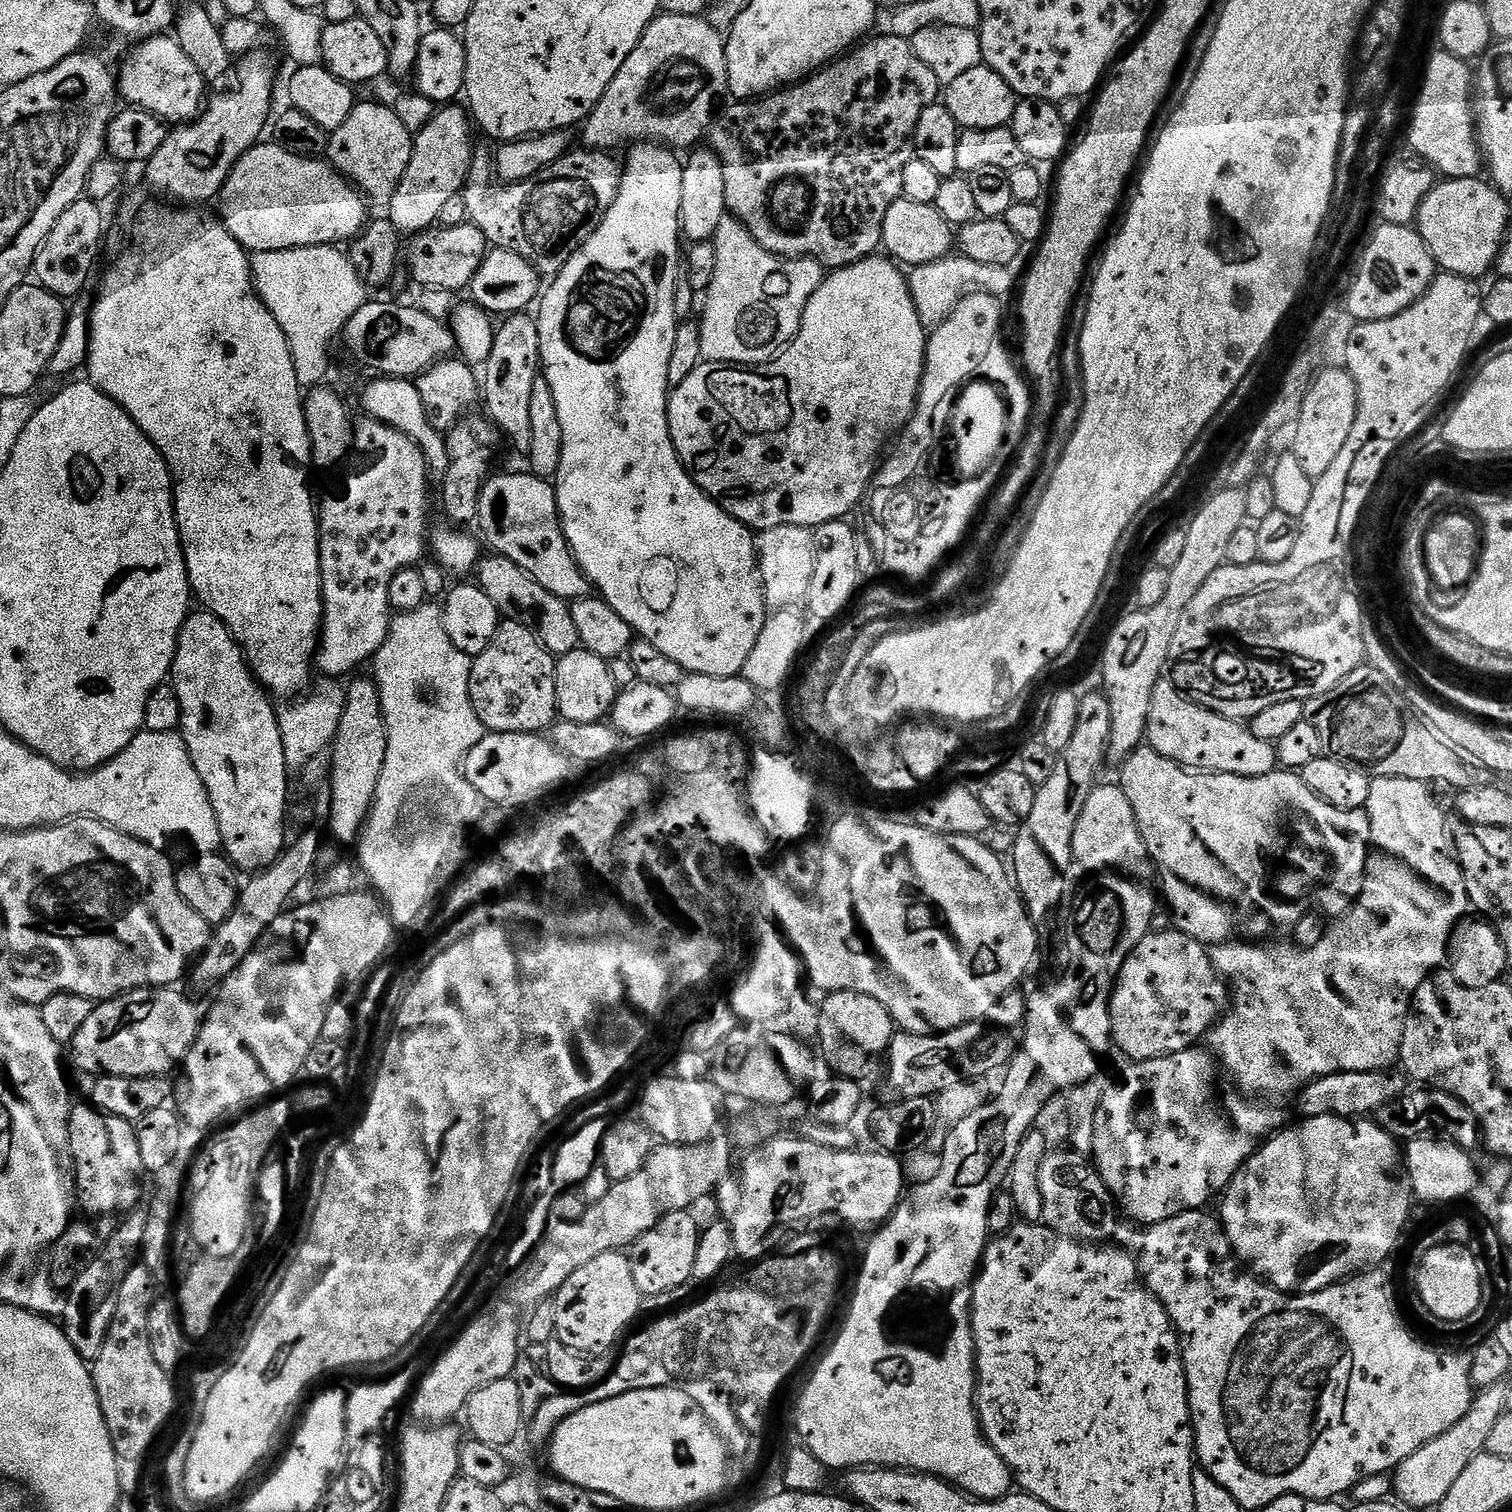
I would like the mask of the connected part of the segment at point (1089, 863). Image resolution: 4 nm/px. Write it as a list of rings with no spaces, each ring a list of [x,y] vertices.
[[[1097,783],[1086,798],[1086,806],[1082,806],[1082,814],[1078,814],[1078,826],[1074,826],[1072,858],[1079,867],[1081,864],[1091,874],[1104,874],[1109,870],[1120,874],[1136,874],[1143,864],[1149,863],[1134,806],[1130,806],[1130,798],[1126,798],[1119,783]]]

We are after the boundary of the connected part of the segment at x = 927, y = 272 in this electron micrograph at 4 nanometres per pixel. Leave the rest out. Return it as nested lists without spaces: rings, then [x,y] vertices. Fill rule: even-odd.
[[[952,254],[933,264],[912,268],[908,276],[908,289],[912,292],[920,321],[926,326],[935,326],[956,309],[956,304],[962,297],[967,296],[970,290],[991,292],[997,298],[1003,297],[1003,292],[1008,292],[1012,288],[1010,273],[1008,268],[982,266],[982,262],[974,262],[965,256]]]

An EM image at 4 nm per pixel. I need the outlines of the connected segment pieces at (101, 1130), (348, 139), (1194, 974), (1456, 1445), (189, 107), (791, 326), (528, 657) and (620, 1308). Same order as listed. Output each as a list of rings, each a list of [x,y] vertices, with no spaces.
[[[80,1102],[73,1107],[68,1119],[68,1147],[67,1155],[72,1155],[72,1168],[76,1171],[76,1184],[74,1180],[74,1200],[80,1208],[92,1218],[108,1218],[115,1212],[127,1214],[137,1207],[140,1200],[140,1176],[145,1175],[142,1166],[142,1153],[138,1150],[138,1138],[131,1120],[107,1116],[99,1112],[91,1103]]]
[[[357,103],[352,109],[350,118],[338,126],[336,132],[331,133],[328,141],[327,159],[333,168],[351,182],[369,201],[380,200],[386,202],[398,190],[398,182],[402,182],[402,174],[406,174],[406,168],[410,163],[414,133],[404,125],[403,115],[384,104]]]
[[[1153,931],[1130,953],[1116,980],[1116,987],[1112,990],[1112,1042],[1132,1062],[1178,1054],[1199,1045],[1207,1037],[1226,1004],[1226,988],[1212,964],[1209,949],[1186,934],[1167,931]]]
[[[1507,1383],[1495,1384],[1487,1390],[1481,1391],[1475,1397],[1470,1410],[1446,1434],[1438,1434],[1426,1446],[1422,1446],[1410,1458],[1403,1460],[1394,1469],[1394,1492],[1397,1497],[1409,1509],[1432,1508],[1435,1509],[1450,1494],[1454,1482],[1474,1462],[1474,1458],[1486,1449],[1486,1442],[1494,1431],[1498,1418],[1502,1418],[1504,1412],[1509,1411],[1506,1406],[1506,1392],[1509,1388]]]
[[[161,34],[139,41],[137,48],[140,49],[129,58],[124,72],[128,76],[136,76],[140,84],[121,83],[118,88],[119,99],[153,112],[172,126],[195,120],[206,103],[206,81],[198,66],[194,66],[194,62],[190,62],[190,57],[182,51],[182,46],[178,46],[171,35]]]
[[[726,214],[722,222],[718,222],[714,243],[718,254],[716,280],[710,282],[702,300],[704,313],[698,316],[702,334],[702,361],[709,364],[741,366],[767,364],[792,343],[792,339],[800,329],[806,302],[810,302],[814,290],[818,290],[818,286],[823,282],[826,269],[817,260],[785,258],[767,252],[765,248],[758,246],[758,242],[746,230],[744,223],[731,214]]]
[[[501,619],[494,634],[494,642],[475,656],[470,674],[470,702],[488,732],[543,733],[557,723],[556,710],[556,661],[557,657],[545,650],[542,642],[526,630],[517,620]]]
[[[623,1251],[598,1254],[598,1258],[586,1262],[579,1270],[574,1270],[566,1282],[557,1290],[554,1297],[558,1310],[555,1339],[574,1350],[582,1350],[593,1354],[604,1354],[616,1344],[616,1339],[632,1324],[632,1319],[642,1312],[642,1297],[638,1285],[634,1282],[634,1274],[630,1271],[630,1262]]]

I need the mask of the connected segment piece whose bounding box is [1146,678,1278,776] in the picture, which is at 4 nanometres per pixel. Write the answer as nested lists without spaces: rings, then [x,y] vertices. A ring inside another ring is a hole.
[[[1161,678],[1154,686],[1146,744],[1174,763],[1198,772],[1261,776],[1278,768],[1275,744],[1254,738],[1247,723],[1231,720],[1206,706],[1195,704],[1189,696],[1180,693],[1168,678]]]

